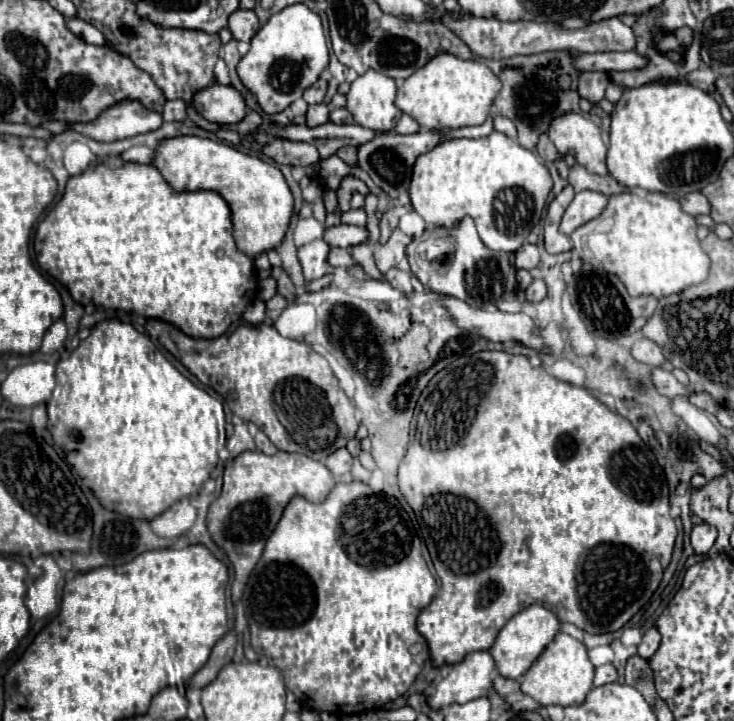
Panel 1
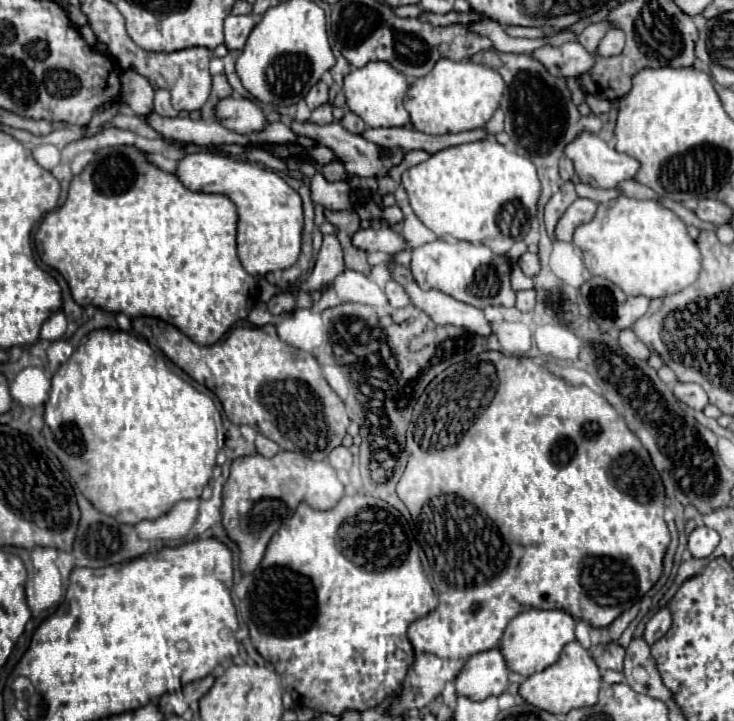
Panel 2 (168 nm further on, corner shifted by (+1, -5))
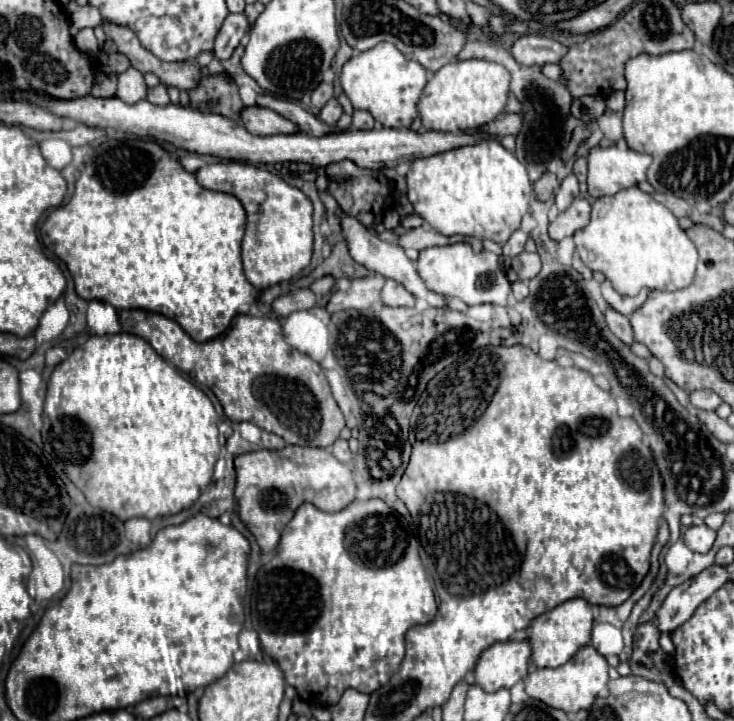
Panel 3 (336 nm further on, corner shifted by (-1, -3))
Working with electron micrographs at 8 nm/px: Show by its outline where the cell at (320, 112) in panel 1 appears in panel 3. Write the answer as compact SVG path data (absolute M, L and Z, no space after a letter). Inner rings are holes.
M330 99L330 101L324 105L324 109L318 113L318 119L324 121L326 125L336 125L336 121L340 119L342 113L344 113L344 111L342 111L340 103L338 103L336 99Z

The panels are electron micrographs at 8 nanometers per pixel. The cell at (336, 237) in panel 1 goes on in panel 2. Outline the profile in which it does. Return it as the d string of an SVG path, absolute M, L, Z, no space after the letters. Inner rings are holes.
M390 227L358 229L352 235L352 245L362 251L382 251L388 255L394 255L406 249L406 241L400 237L400 233L394 233Z

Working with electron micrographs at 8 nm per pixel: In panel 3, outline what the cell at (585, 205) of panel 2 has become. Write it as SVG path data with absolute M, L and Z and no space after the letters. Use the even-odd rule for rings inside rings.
M578 197L572 201L572 205L566 211L562 211L556 217L556 221L550 223L548 235L554 241L562 241L564 237L574 235L578 229L584 229L588 221L590 221L590 203Z

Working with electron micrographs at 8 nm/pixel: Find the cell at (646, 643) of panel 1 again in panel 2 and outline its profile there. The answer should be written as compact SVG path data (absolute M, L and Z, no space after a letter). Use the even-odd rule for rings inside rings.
M664 607L660 609L648 623L646 623L646 631L644 631L644 641L648 645L654 645L658 639L662 639L666 635L666 631L670 629L672 619L670 619L670 611Z

